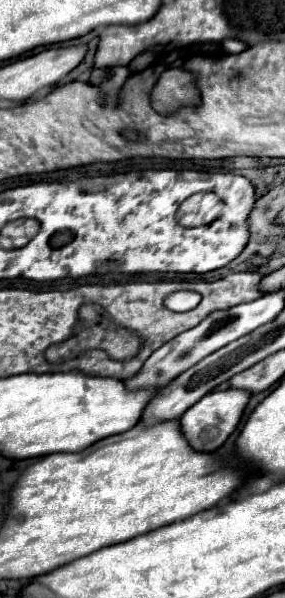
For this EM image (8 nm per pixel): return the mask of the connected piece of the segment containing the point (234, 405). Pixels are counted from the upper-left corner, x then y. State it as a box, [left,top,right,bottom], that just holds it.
[179,389,251,453]

